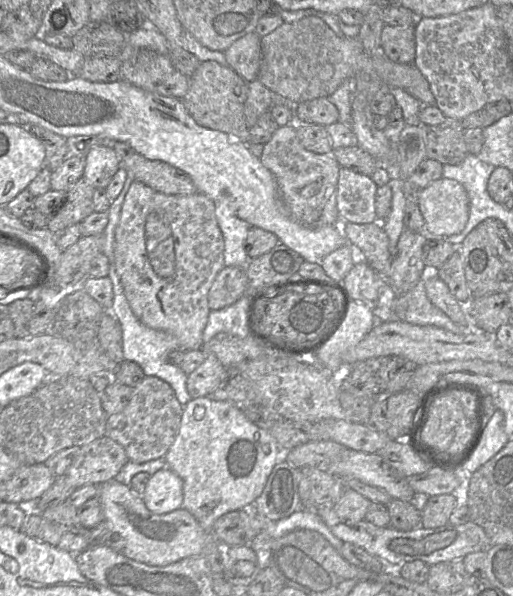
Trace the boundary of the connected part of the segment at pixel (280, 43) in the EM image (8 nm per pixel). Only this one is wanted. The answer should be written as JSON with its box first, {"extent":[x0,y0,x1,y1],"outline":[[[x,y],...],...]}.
{"extent":[257,16,434,105],"outline":[[[307,16],[292,23],[284,22],[271,33],[261,37],[261,66],[257,76],[271,92],[301,103],[328,97],[348,77],[357,72],[376,72],[389,87],[399,87],[416,97],[423,105],[434,105],[430,84],[413,64],[389,60],[382,53],[371,57],[356,38],[341,37],[319,17]]]}

